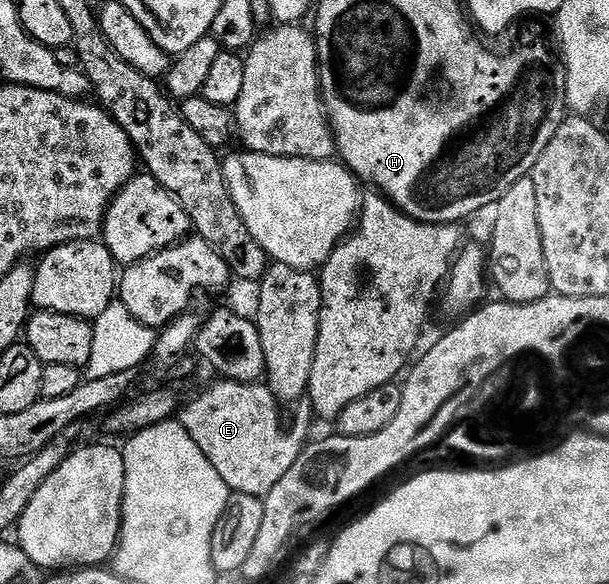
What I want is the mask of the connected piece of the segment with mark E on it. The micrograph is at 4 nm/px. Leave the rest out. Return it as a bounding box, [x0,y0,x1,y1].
[179,379,311,498]

